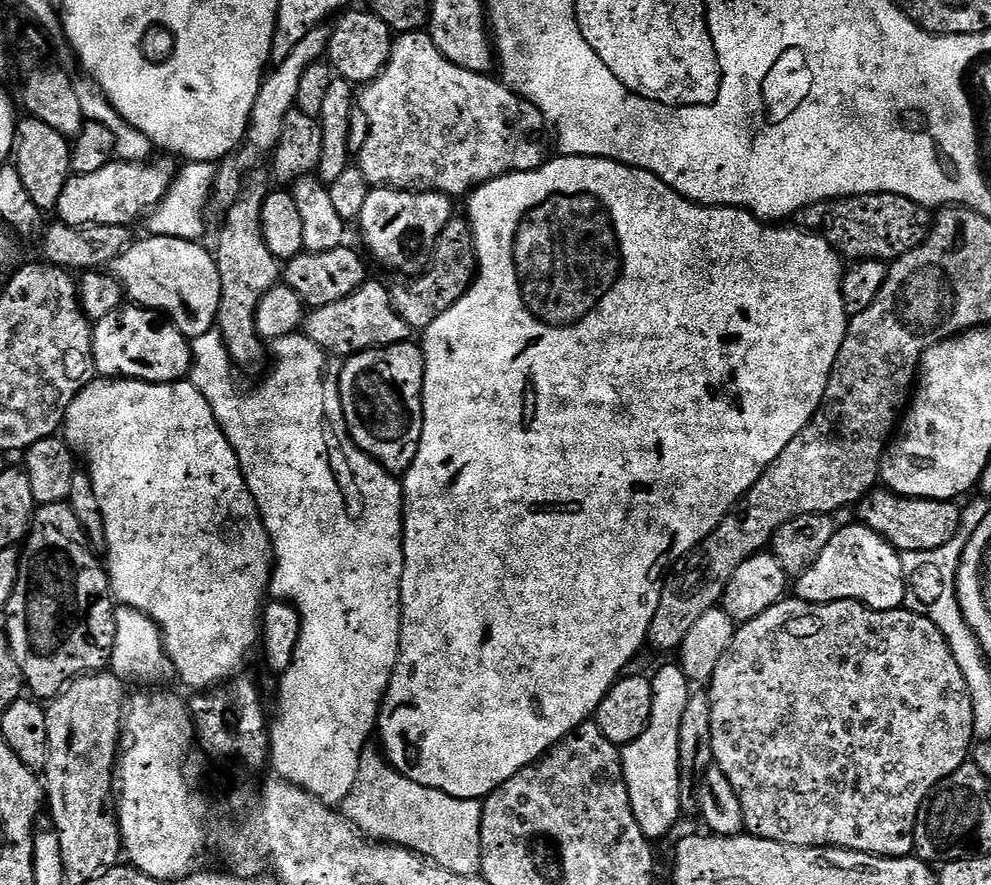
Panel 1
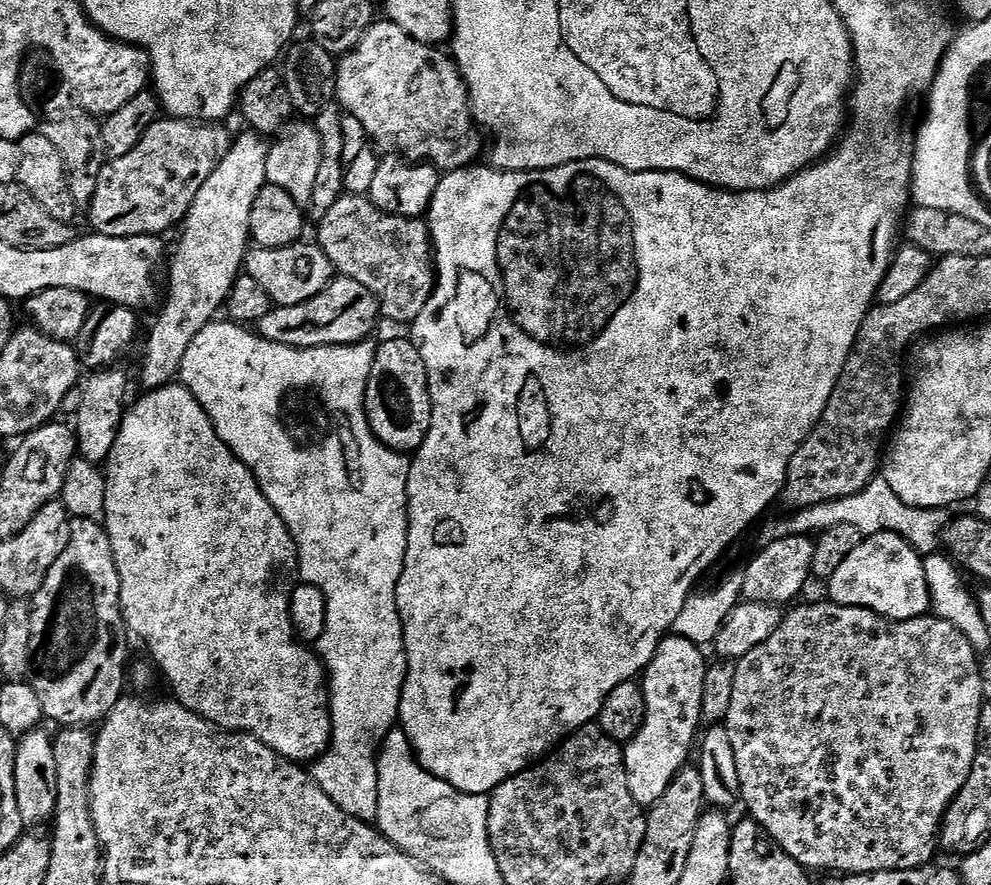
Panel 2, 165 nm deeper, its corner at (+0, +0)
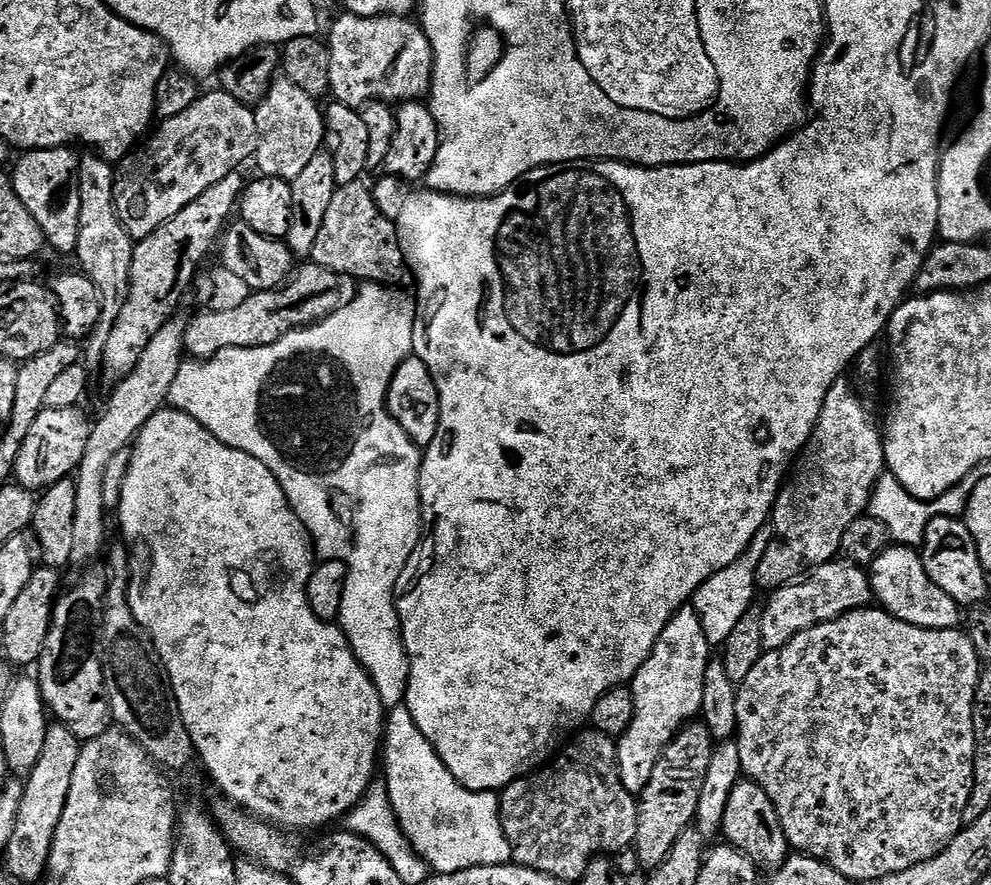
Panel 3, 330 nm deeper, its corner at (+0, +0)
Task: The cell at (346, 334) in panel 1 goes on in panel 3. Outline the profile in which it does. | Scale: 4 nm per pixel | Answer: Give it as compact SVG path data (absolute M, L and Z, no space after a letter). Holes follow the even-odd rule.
M304 262L293 271L291 277L284 281L278 288L272 288L268 292L252 292L246 298L246 302L240 303L234 310L212 312L202 311L201 316L196 316L187 321L184 330L184 351L189 357L197 361L208 360L211 356L217 356L227 348L261 348L278 342L286 334L290 334L296 328L307 328L309 324L317 324L334 314L349 299L350 291L346 285L345 277L337 272L326 270L322 266L311 262Z

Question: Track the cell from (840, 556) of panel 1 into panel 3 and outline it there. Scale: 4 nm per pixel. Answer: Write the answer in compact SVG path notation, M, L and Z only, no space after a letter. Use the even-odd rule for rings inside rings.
M889 546L870 566L872 594L879 607L902 622L910 622L923 628L954 628L961 623L962 608L926 574L919 555L908 546Z

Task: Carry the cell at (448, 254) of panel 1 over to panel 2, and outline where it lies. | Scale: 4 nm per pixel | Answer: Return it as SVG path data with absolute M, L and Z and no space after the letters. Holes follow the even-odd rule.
M345 194L338 198L338 202L334 202L334 206L330 206L330 210L326 210L324 216L319 217L318 224L320 224L320 229L317 230L317 237L315 236L315 239L318 241L320 249L326 254L326 258L330 258L333 269L338 270L339 275L354 278L354 282L362 282L362 286L366 286L366 290L370 290L370 294L376 296L376 300L380 304L383 319L397 320L400 324L406 323L407 320L408 323L415 321L417 314L424 309L426 302L431 298L432 289L436 287L436 266L432 250L432 235L428 233L427 223L420 218L411 220L405 216L395 216L389 212L384 212L373 200L368 199L367 196Z

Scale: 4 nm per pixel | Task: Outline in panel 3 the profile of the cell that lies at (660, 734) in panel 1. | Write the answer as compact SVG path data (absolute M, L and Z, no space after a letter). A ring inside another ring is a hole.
M685 606L668 620L654 650L632 677L632 721L616 744L616 767L626 791L638 794L644 789L664 747L685 724L701 715L708 651L710 645L706 634L702 634L702 622L698 622L695 608Z

